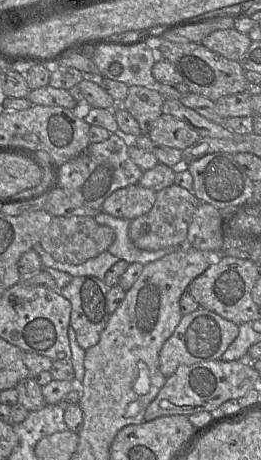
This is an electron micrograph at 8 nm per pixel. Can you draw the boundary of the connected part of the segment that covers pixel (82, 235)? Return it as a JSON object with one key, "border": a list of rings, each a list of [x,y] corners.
{"border":[[[72,216],[52,217],[49,226],[41,237],[42,248],[56,261],[69,265],[80,265],[106,251],[115,240],[114,231],[98,224],[94,217]]]}

